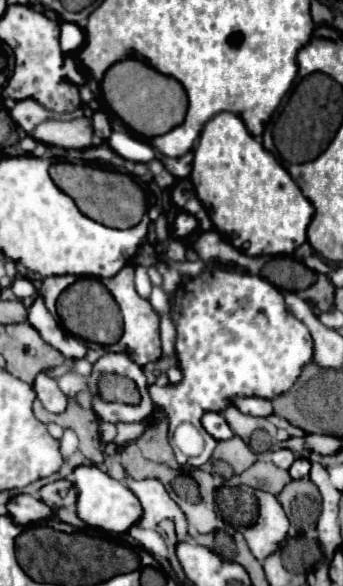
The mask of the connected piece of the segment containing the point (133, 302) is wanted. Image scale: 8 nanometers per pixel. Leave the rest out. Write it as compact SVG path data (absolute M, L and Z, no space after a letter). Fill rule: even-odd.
M126 265L112 279L106 279L104 285L108 287L108 291L112 293L112 297L120 305L122 319L124 319L124 331L122 331L122 337L118 341L118 351L128 351L128 355L140 367L144 367L150 361L160 359L160 355L162 355L162 351L160 351L160 329L158 329L160 315L152 309L152 305L150 305L148 299L138 297L136 289L134 289L134 267Z

